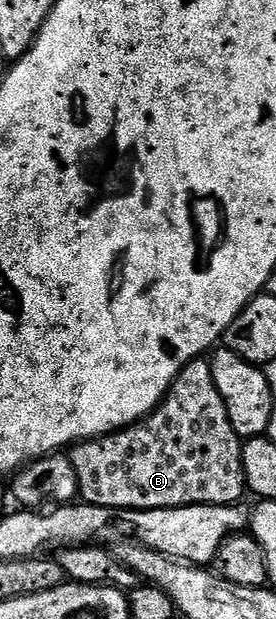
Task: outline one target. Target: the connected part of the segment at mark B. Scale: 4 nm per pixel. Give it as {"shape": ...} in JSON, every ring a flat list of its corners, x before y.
{"shape":[[199,358,188,362,188,366,182,368,182,372,174,379,174,384,166,391,166,396,161,404,150,413,142,417,137,424,129,424,127,428,119,428,116,432,110,432,106,436,98,436,94,440,83,440,69,449,68,455,72,462,72,470,76,470,78,479,79,497,87,504,95,504,101,508,117,508,131,512,147,512,157,508,183,508,193,504,237,504,247,495,248,489,244,478,244,466,242,465,243,441,232,430,232,422,228,422,228,410,224,410,224,398,220,398,220,390,216,390,216,382,212,382,212,370,210,361]]}

